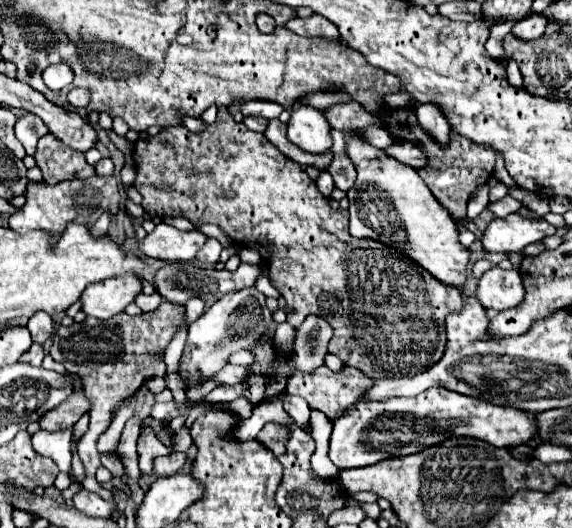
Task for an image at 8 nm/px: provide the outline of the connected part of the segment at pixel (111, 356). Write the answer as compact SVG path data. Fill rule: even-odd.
M162 301L162 305L156 311L144 313L140 317L130 317L126 313L118 313L116 317L106 321L86 317L82 323L74 323L70 327L62 325L54 333L54 343L50 349L52 359L62 363L70 373L76 373L80 377L82 391L92 401L90 427L86 435L78 441L78 455L86 473L82 485L84 489L94 491L100 497L106 497L106 501L114 501L114 495L104 487L100 487L100 483L96 481L96 469L100 467L100 453L96 449L96 441L110 427L114 413L126 399L130 399L150 377L166 375L162 353L170 343L170 339L174 337L176 329L180 327L182 319L184 319L182 305ZM84 345L88 345L88 349L84 349ZM84 353L92 353L92 361L100 365L96 373L84 373L84 365L88 365L88 361L84 361Z

